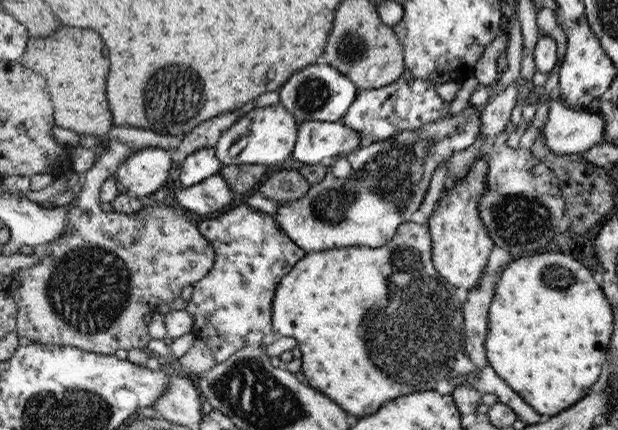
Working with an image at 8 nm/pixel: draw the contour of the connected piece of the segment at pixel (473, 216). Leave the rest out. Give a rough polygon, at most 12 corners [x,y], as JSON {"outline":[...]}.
{"outline":[[477,157],[425,225],[437,274],[479,283],[494,246],[477,214]]}

